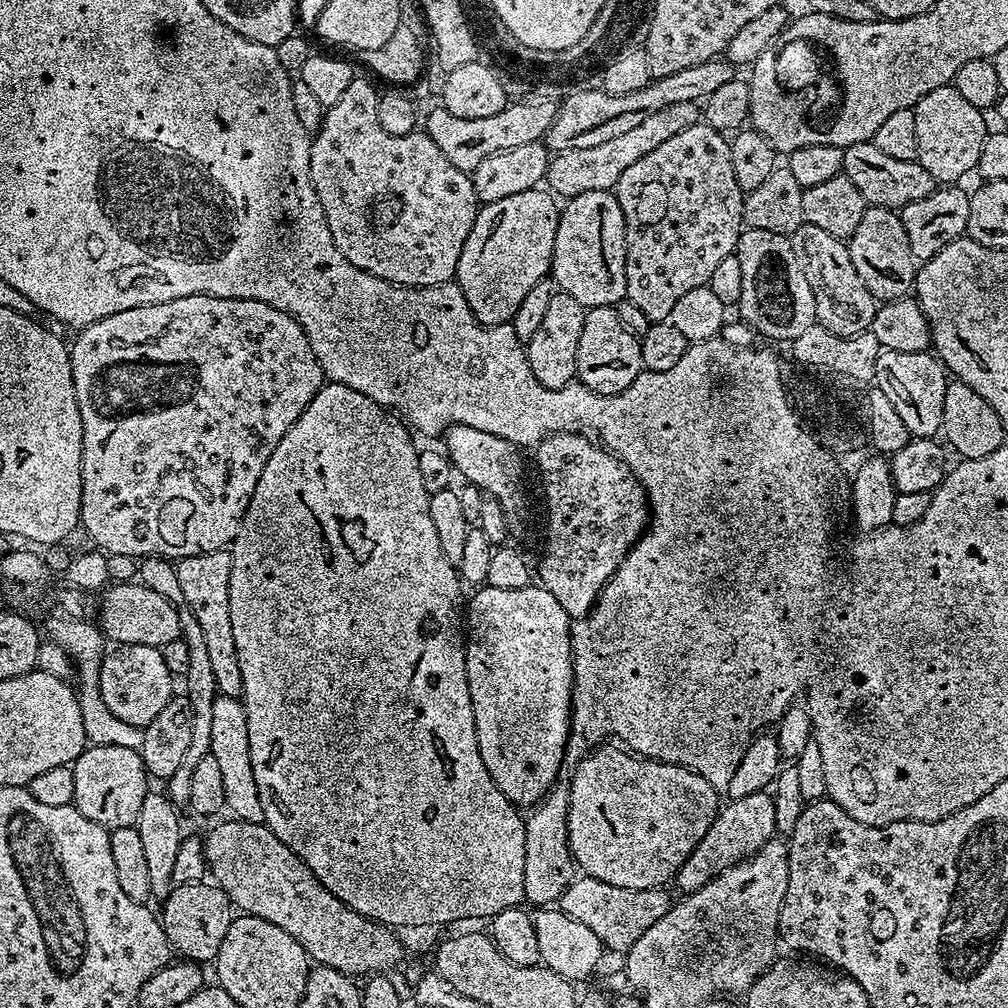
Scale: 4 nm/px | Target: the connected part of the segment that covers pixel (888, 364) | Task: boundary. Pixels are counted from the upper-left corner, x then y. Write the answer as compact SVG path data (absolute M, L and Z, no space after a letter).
M884 350L878 358L875 387L890 398L913 437L935 437L943 429L949 383L950 376L944 363L931 351L902 354L902 350Z

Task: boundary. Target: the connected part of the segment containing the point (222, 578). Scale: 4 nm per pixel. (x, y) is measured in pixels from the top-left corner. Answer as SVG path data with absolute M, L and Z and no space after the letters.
M219 548L210 554L194 554L175 561L184 603L194 610L206 637L206 651L214 669L217 693L239 697L243 693L242 670L238 670L238 650L234 650L234 629L230 627L231 551Z

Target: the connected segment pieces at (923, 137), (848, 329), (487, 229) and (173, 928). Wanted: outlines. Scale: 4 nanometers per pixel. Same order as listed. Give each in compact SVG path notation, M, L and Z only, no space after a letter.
M951 87L939 88L924 96L914 109L918 130L918 154L916 160L930 173L933 180L944 186L952 186L967 172L975 173L980 163L982 148L990 135L990 127L984 121L985 113L970 106L962 94Z
M807 222L793 232L790 239L794 258L798 258L798 266L802 266L806 282L810 282L819 324L830 333L842 337L858 336L869 331L878 301L870 294L870 290L866 290L866 282L862 282L858 269L854 267L854 258L850 258L847 243Z
M531 188L511 198L502 198L502 202L490 202L477 211L470 238L466 238L466 246L462 246L462 258L458 258L454 283L468 299L470 310L480 324L491 326L511 322L526 294L530 294L530 290L551 273L554 238L558 234L561 214L556 203L557 197L551 191Z
M197 882L194 884L177 884L162 902L158 915L160 924L173 953L185 960L197 962L215 961L226 932L234 917L232 901L219 884L215 882Z

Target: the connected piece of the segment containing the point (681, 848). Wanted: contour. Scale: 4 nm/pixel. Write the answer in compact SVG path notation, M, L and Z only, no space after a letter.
M605 742L592 749L575 765L576 773L568 790L568 845L575 867L583 875L622 886L626 890L665 887L676 871L690 858L694 846L702 842L706 830L722 807L718 790L689 768L638 756L616 742Z

